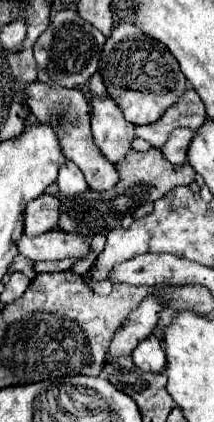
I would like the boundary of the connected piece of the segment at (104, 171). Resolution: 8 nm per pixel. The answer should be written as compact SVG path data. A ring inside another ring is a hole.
M29 83L27 91L25 91L25 101L27 107L31 109L31 113L39 119L45 121L51 113L59 115L61 127L59 127L59 139L61 139L61 151L63 155L73 161L85 175L89 187L93 191L109 191L111 187L115 187L115 183L119 181L119 171L113 163L109 163L101 151L95 147L93 137L91 137L91 127L89 127L89 103L85 99L85 95L77 89L65 89L65 87L47 87L45 83Z

